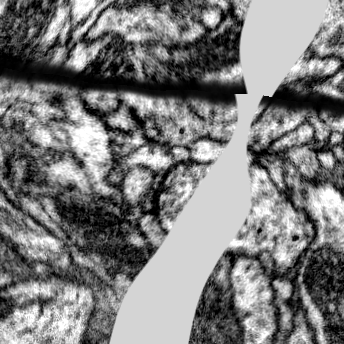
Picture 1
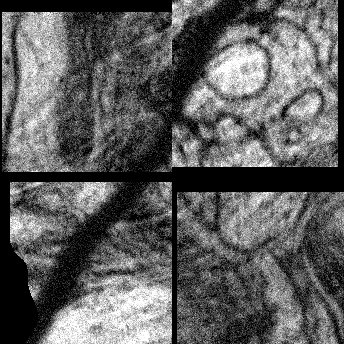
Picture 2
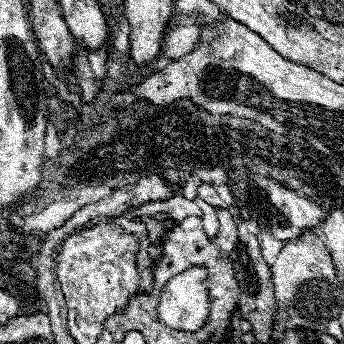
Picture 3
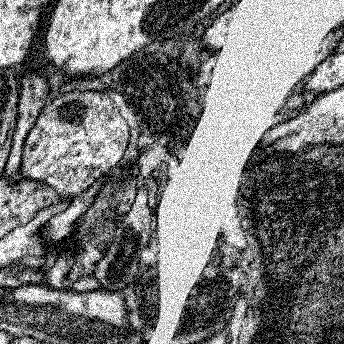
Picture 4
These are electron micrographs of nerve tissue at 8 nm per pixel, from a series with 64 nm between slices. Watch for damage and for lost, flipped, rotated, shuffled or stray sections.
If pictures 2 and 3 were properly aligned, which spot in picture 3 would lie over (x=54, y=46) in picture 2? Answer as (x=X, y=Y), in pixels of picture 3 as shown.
(x=294, y=93)

